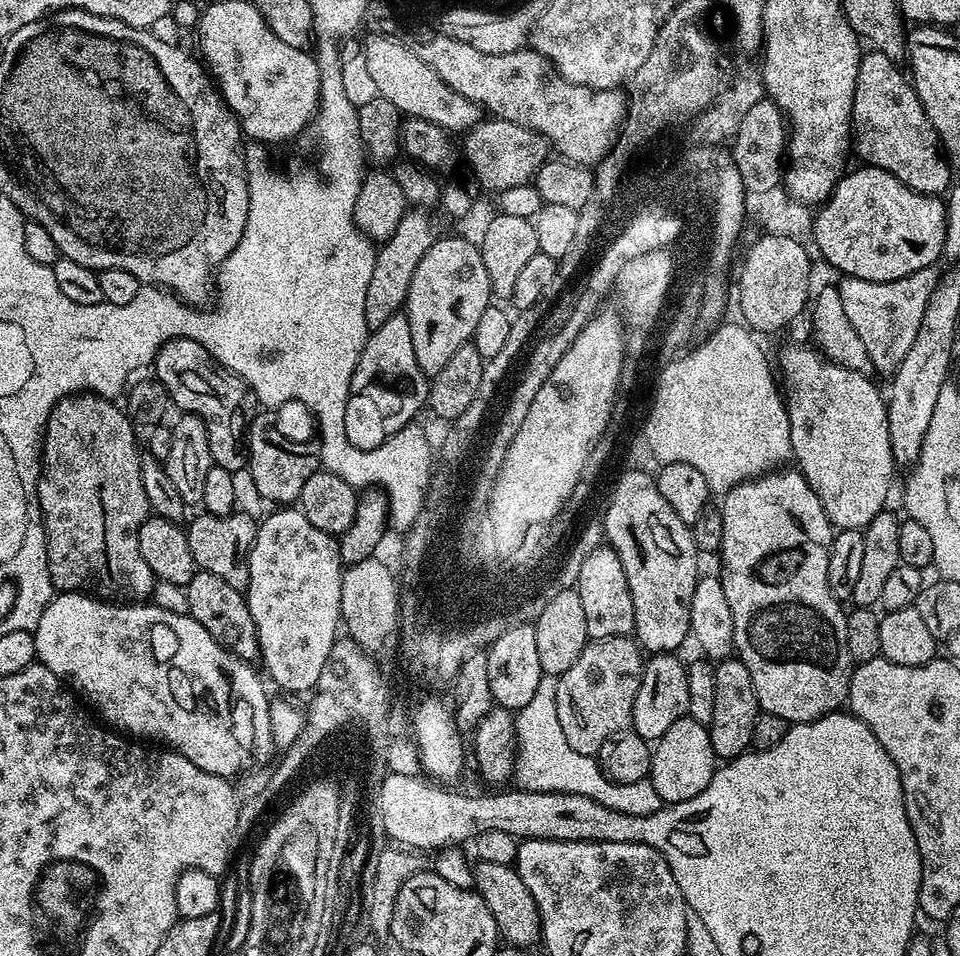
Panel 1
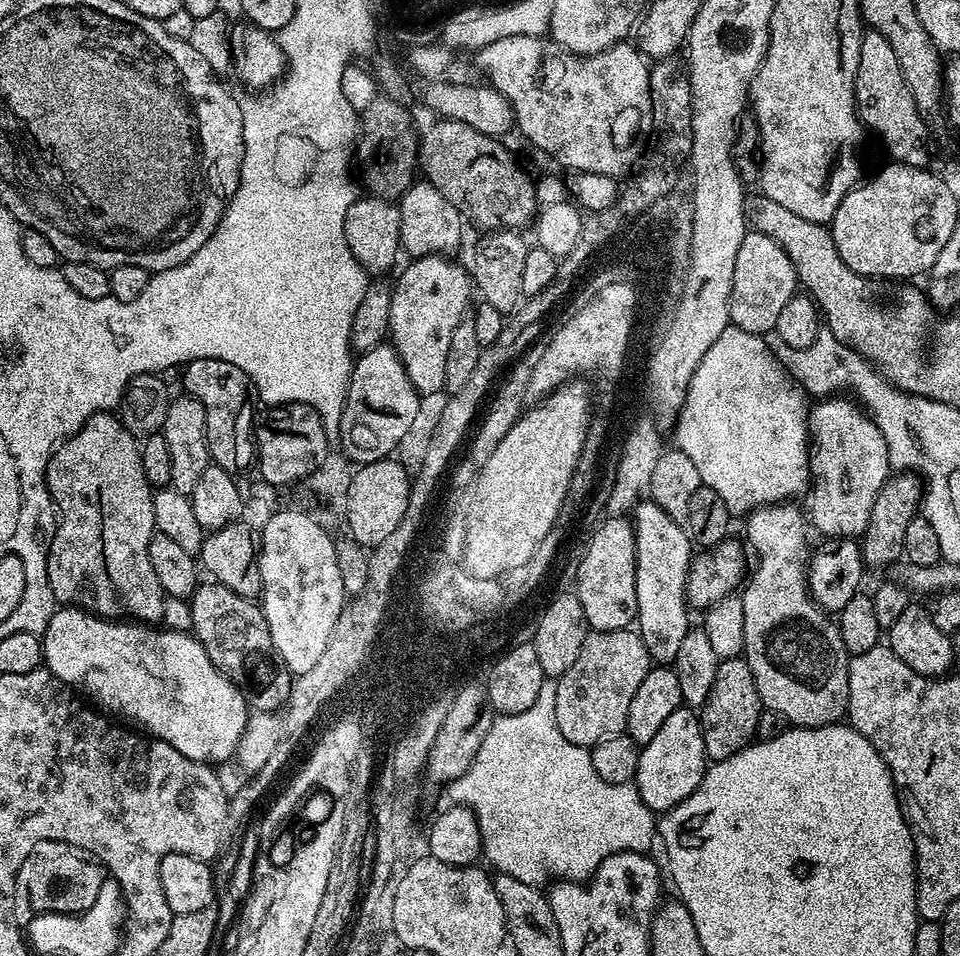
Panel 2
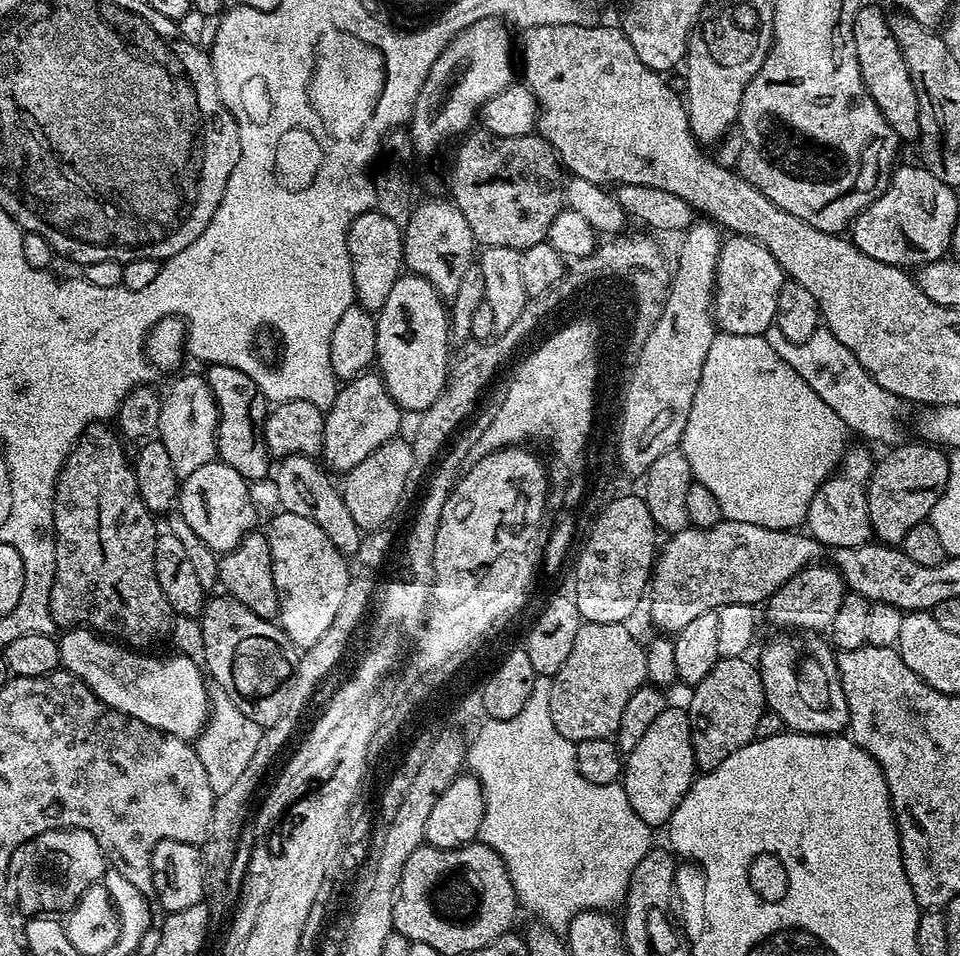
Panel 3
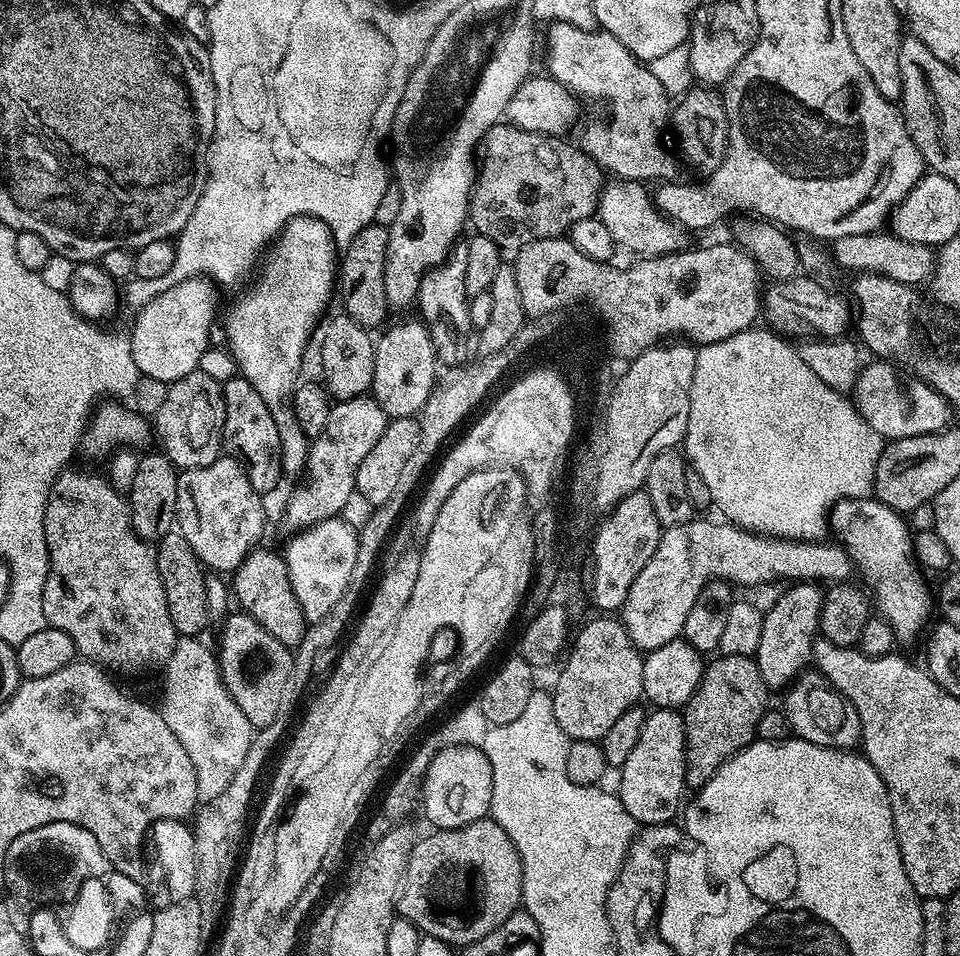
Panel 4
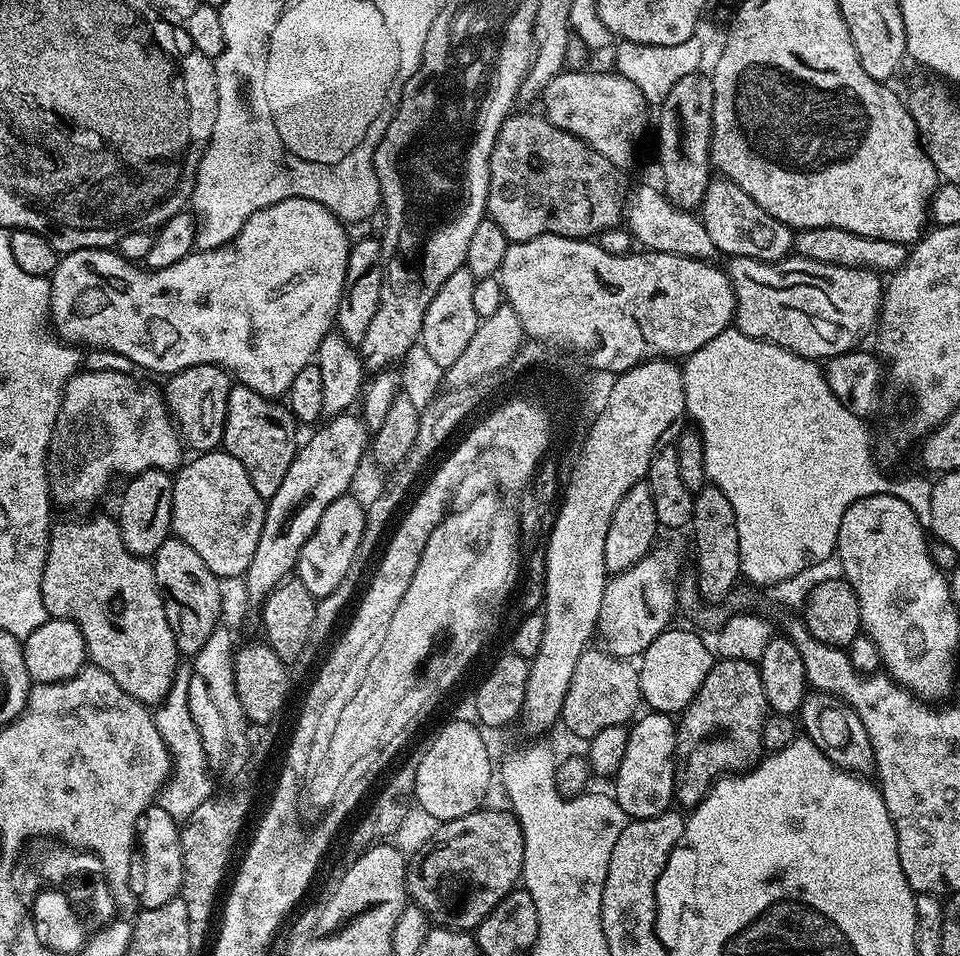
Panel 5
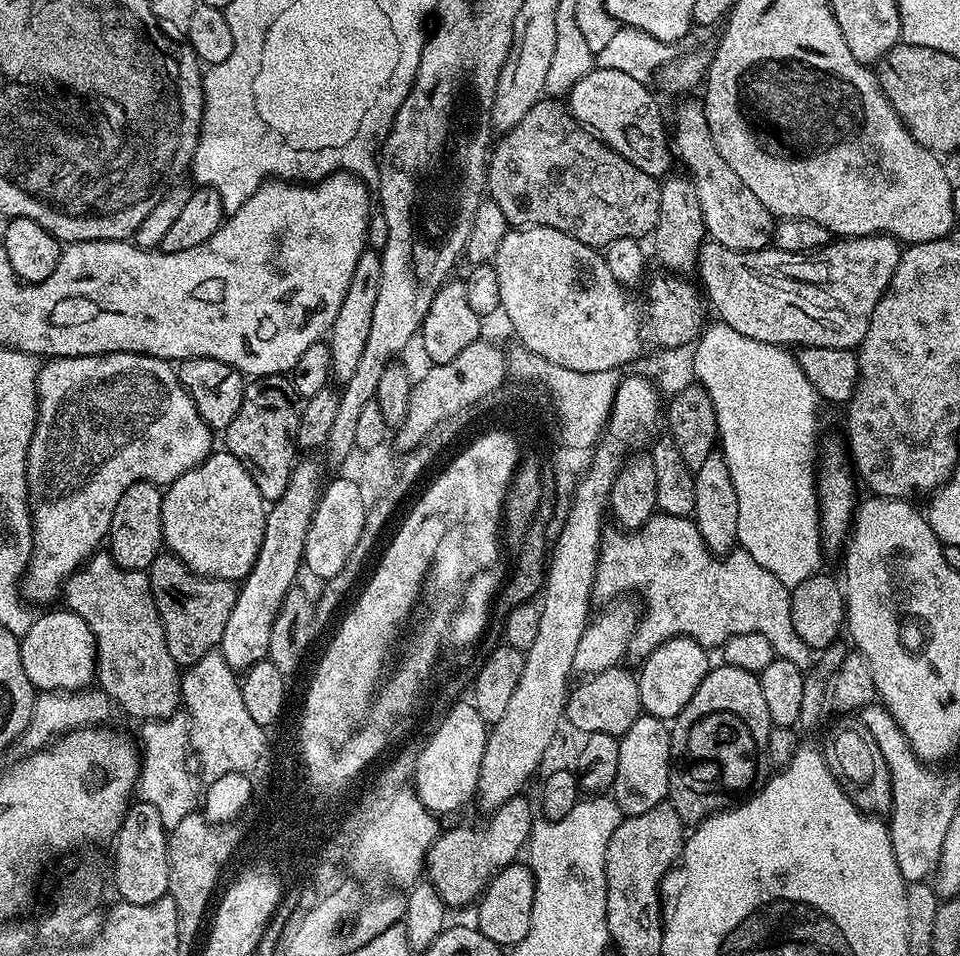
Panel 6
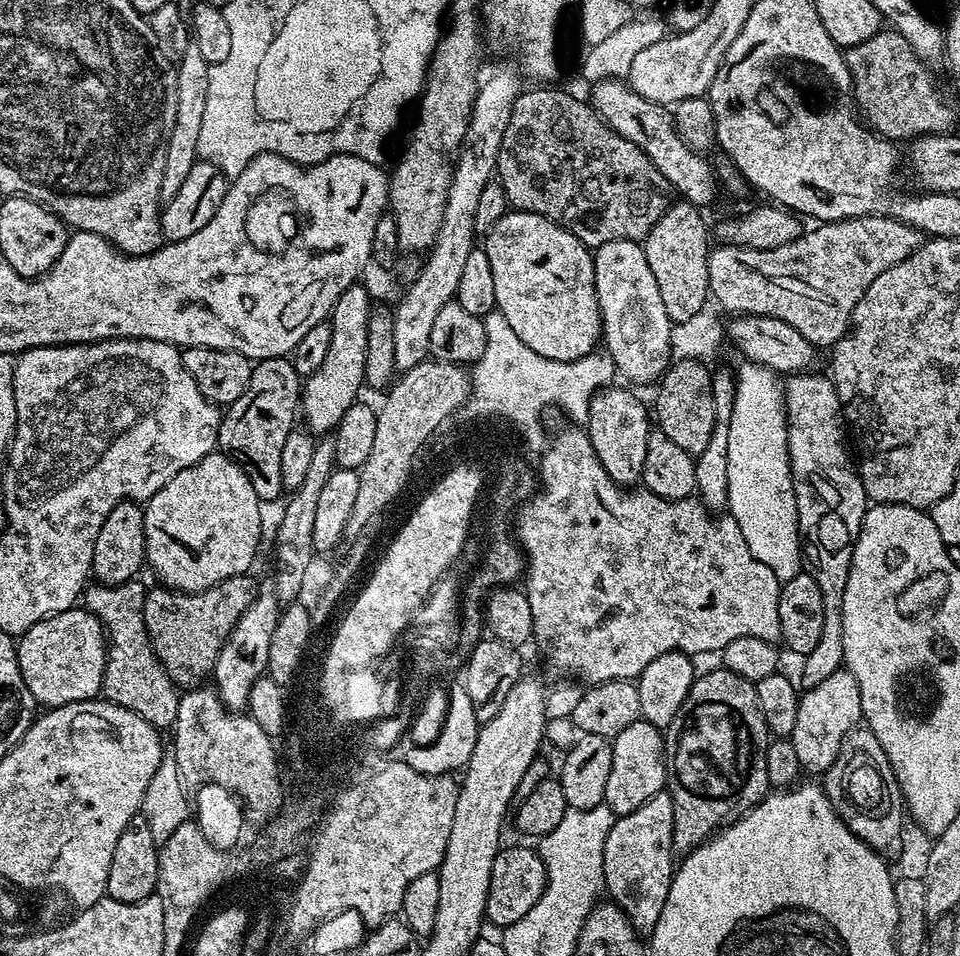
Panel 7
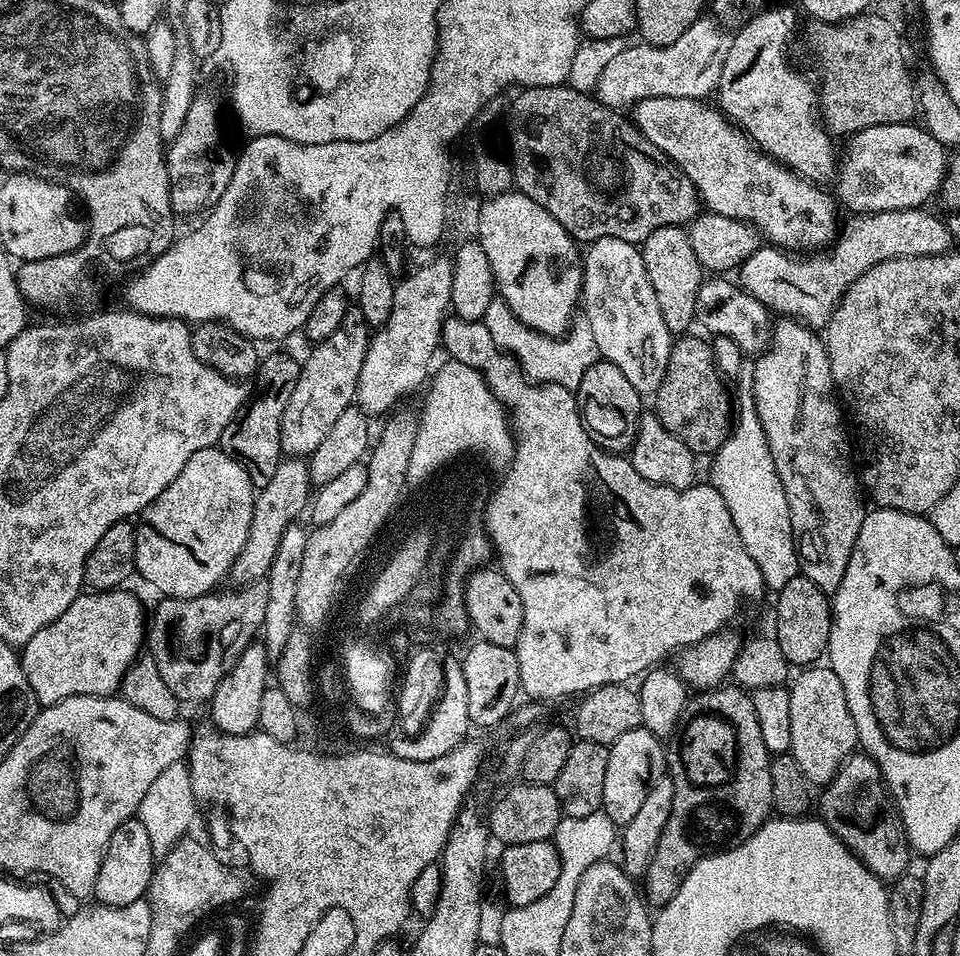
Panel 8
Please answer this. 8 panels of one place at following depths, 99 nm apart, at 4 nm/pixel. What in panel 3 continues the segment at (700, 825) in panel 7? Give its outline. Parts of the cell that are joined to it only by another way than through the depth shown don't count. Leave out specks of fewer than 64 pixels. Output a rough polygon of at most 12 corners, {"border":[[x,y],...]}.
{"border":[[725,656],[686,711],[696,767],[756,739],[759,667]]}

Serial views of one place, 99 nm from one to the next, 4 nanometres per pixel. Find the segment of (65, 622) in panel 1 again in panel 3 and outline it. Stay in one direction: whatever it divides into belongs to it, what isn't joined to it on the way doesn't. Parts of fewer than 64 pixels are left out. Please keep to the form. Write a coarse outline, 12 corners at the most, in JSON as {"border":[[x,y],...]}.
{"border":[[87,626],[60,668],[106,706],[189,742],[209,685],[193,657],[159,660]]}

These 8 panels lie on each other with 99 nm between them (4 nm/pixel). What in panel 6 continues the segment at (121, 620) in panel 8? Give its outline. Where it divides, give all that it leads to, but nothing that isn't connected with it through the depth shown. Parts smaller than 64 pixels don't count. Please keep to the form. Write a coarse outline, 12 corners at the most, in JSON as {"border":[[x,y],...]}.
{"border":[[78,614],[37,615],[19,637],[40,692],[79,692],[96,639]]}

